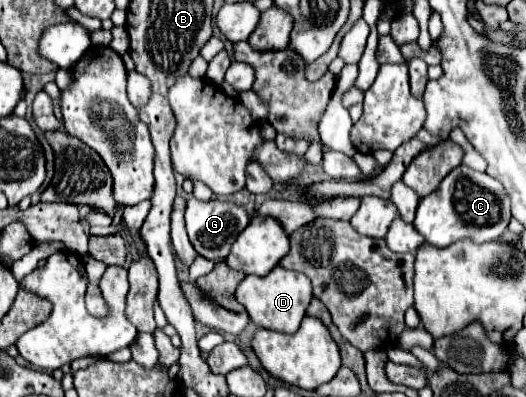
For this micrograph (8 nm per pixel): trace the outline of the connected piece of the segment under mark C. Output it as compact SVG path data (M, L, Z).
M464 164L454 168L440 186L420 198L414 228L426 238L432 246L448 246L460 238L472 238L474 242L488 242L500 238L510 222L510 198L506 198L506 190L502 184L488 176L486 172L476 172Z

